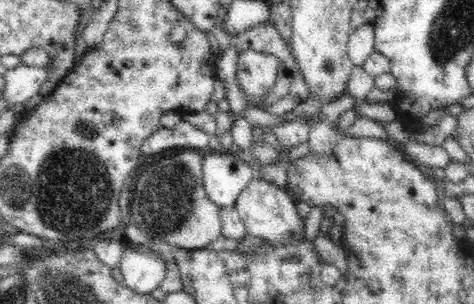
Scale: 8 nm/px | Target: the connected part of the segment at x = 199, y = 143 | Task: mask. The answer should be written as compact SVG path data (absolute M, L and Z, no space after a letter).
M183 119L174 128L158 128L142 142L140 152L144 156L158 154L168 148L185 148L195 151L208 148L210 135Z

